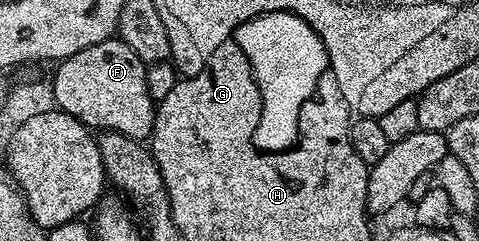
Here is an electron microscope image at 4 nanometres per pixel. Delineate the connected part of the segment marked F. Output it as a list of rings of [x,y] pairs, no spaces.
[[[111,37],[57,64],[52,78],[52,98],[57,110],[76,117],[99,132],[115,131],[139,141],[149,140],[154,128],[156,102],[149,95],[147,64],[121,37]]]

